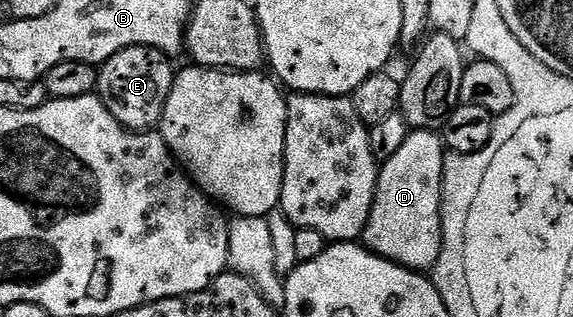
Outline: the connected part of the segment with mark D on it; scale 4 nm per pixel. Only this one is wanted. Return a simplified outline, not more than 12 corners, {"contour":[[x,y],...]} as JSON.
{"contour":[[443,137],[383,161],[362,240],[412,271],[441,256]]}

